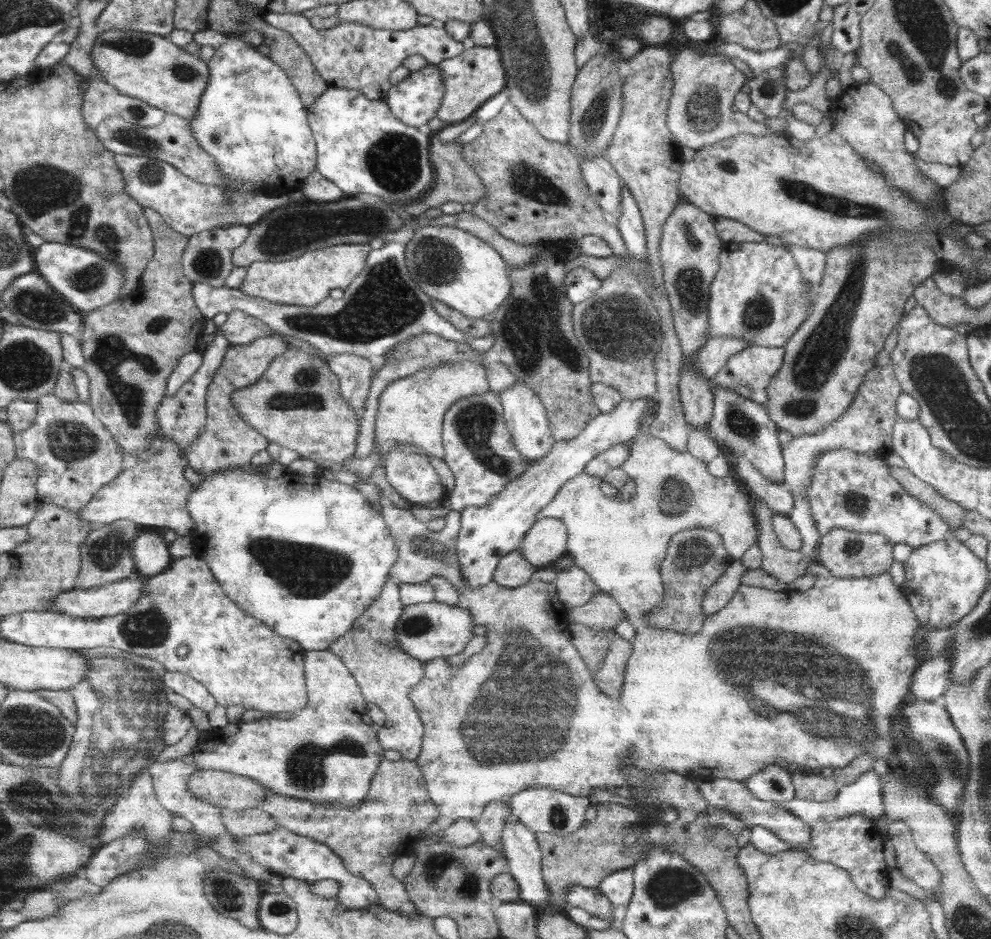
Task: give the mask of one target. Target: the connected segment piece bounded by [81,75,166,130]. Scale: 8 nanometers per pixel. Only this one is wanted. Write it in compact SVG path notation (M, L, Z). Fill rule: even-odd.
M97 75L86 77L86 82L89 86L87 86L87 90L84 92L84 102L81 106L81 115L83 116L87 127L92 130L95 130L102 119L114 115L121 116L130 124L135 124L146 128L158 126L166 115L163 110L160 110L159 108L156 108L143 100L120 94L116 88L114 88L111 84L104 82Z

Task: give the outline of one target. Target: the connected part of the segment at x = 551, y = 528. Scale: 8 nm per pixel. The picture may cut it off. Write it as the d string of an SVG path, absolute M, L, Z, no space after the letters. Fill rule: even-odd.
M541 517L525 532L518 550L532 566L544 568L566 555L567 540L567 528L561 520Z

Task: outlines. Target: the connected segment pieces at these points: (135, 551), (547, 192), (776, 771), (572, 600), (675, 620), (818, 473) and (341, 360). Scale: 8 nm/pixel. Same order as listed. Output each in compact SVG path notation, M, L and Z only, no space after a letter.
M146 530L138 533L132 543L132 554L136 572L146 578L165 571L173 558L169 553L169 544L158 534Z
M507 102L494 118L483 124L483 131L478 138L463 145L463 155L484 183L487 192L485 198L466 211L485 220L498 234L512 242L547 243L567 242L592 234L605 240L614 256L627 256L617 225L606 222L604 212L589 195L579 154L568 144L546 140L512 103Z
M768 765L742 784L755 798L765 801L786 802L795 798L791 774L780 765Z
M576 566L558 570L553 583L556 584L557 595L566 608L584 606L593 596L601 592L591 576Z
M692 526L677 532L672 536L661 564L661 579L665 590L663 604L647 614L647 622L656 628L667 628L674 632L700 632L706 617L701 609L705 592L726 572L733 560L718 532L705 526Z
M850 449L825 450L815 458L813 481L805 495L809 498L812 518L821 536L833 528L845 528L851 531L881 534L894 544L906 544L914 549L924 544L939 542L952 534L949 524L941 519L930 505L918 500L901 487L891 475L885 461L880 457L871 457Z
M348 353L329 354L327 365L339 378L344 401L362 416L375 372L370 359Z

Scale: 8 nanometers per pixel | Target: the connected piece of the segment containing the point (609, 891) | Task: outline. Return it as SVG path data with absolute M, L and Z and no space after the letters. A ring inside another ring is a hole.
M633 867L611 872L600 882L598 890L621 913L627 908L633 894Z

